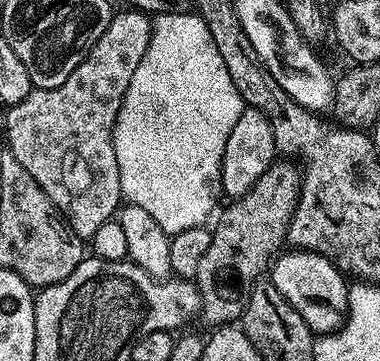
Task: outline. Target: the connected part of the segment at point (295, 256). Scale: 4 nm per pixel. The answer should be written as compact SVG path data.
M285 249L271 259L270 280L274 288L282 292L290 308L294 308L294 312L298 312L298 316L302 316L302 320L306 320L308 327L317 335L331 334L343 325L348 315L349 283L340 269L326 256L315 254L313 250Z

